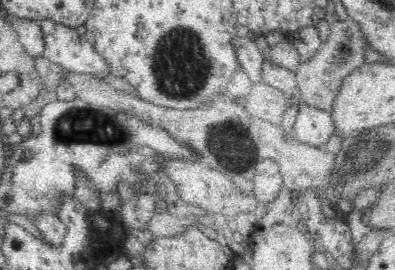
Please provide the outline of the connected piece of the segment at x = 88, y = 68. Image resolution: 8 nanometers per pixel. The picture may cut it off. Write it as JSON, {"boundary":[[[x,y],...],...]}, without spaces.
{"boundary":[[[39,19],[39,25],[43,29],[43,41],[45,41],[43,55],[47,60],[63,67],[70,72],[70,75],[83,73],[102,79],[103,76],[110,74],[109,63],[95,51],[93,43],[89,42],[84,35],[77,33],[76,28],[71,28],[49,19]]]}

